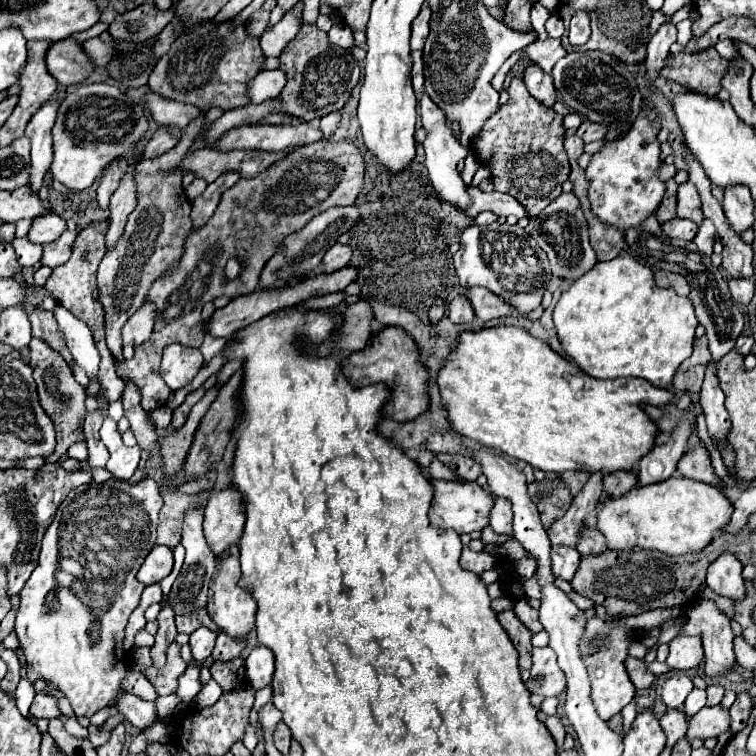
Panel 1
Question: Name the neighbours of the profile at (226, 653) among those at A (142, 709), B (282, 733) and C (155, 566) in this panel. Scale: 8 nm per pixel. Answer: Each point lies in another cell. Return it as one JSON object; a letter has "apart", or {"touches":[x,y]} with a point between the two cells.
{"A":"apart","B":"apart","C":"apart"}

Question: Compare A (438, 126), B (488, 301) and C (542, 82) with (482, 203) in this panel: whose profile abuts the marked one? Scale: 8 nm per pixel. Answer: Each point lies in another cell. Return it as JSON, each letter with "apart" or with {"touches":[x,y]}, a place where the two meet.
{"A":{"touches":[469,196]},"B":"apart","C":"apart"}

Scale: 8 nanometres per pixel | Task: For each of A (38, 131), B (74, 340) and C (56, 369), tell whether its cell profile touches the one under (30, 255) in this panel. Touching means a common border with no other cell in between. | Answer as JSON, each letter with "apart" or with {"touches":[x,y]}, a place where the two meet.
{"A":"apart","B":"apart","C":"apart"}

